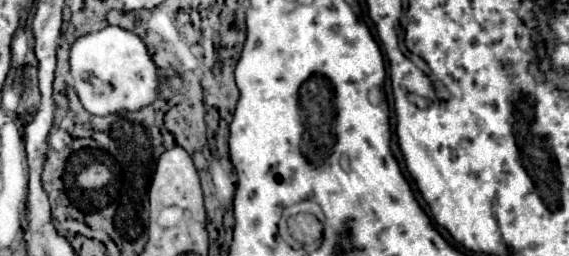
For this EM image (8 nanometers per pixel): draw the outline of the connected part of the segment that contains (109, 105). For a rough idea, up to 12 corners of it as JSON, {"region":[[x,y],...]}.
{"region":[[119,26],[75,40],[71,76],[95,116],[159,98],[145,42]]}

